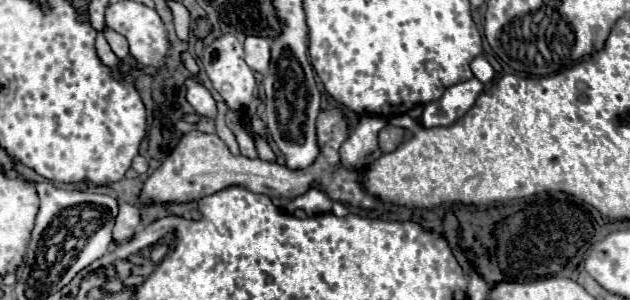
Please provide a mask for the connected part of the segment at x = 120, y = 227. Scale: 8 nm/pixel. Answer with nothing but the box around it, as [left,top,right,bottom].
[114,204,140,242]

